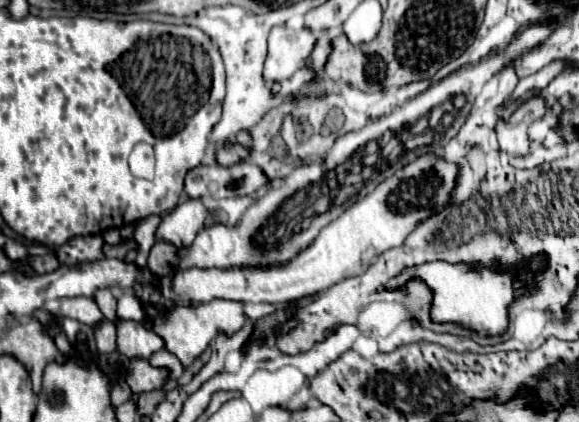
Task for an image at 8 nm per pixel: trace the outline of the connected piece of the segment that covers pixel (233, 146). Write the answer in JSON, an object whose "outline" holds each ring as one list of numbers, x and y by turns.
{"outline":[[227,143,223,149,217,151,217,161,219,161,221,165,229,167,229,165,235,165,235,163,243,161,247,155,249,155,249,151,243,149,241,145,237,145,237,143]]}

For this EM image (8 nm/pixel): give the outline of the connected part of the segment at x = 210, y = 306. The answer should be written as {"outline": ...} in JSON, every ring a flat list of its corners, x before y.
{"outline":[[121,293,119,299,117,299,117,309,119,309,121,319,141,321,143,317,149,317,155,323,153,331,165,339,165,349,175,353,185,367,189,367,193,363,193,359,199,357,207,349,211,339,215,339,219,333,231,337,247,321,245,305,241,301,223,301,223,299,213,299,211,303,187,305,187,307,185,305,175,305,173,309,161,313,159,307,151,307,149,303,143,309,141,299,137,299,133,293]]}

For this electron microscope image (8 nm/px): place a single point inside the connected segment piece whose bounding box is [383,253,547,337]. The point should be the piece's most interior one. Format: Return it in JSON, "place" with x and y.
{"place":[476,298]}

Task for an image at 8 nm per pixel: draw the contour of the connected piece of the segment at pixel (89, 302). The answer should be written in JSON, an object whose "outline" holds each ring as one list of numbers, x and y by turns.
{"outline":[[61,297,57,313,61,317,69,317,79,323,85,323,93,329,99,329,101,321,105,319,101,309,97,307,97,303,91,297]]}

